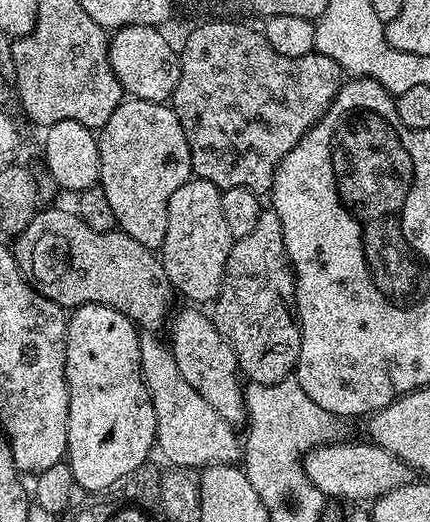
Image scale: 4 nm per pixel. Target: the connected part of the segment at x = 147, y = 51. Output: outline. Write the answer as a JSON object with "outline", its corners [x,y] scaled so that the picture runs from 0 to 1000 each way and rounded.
{"outline":[[[293,48],[256,71],[256,126],[284,163],[286,180],[326,193],[393,195],[419,151],[416,96],[395,88],[374,54],[356,48]]]}

